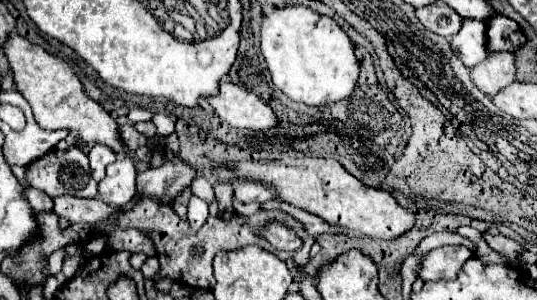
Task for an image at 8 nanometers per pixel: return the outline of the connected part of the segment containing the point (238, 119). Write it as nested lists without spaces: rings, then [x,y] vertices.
[[[226,76],[218,84],[218,94],[206,100],[214,112],[234,128],[266,130],[276,126],[276,114],[256,94],[232,84]]]

